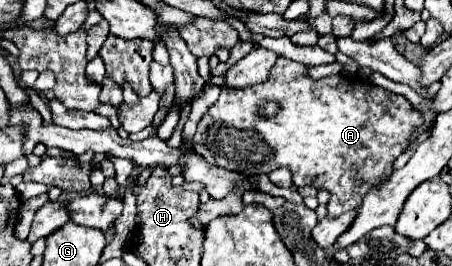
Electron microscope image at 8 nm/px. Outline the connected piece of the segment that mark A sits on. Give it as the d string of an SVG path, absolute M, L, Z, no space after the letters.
M279 56L277 62L275 62L275 66L273 66L273 70L271 70L271 74L269 74L269 82L263 82L263 84L257 84L257 86L249 86L249 88L243 88L243 90L229 90L229 88L223 88L221 90L219 100L207 110L207 114L201 118L201 122L197 126L193 148L209 164L221 166L225 170L233 170L233 172L239 172L239 174L253 176L253 174L269 174L275 168L287 168L287 170L291 170L293 182L299 188L301 186L315 186L317 190L327 190L331 194L327 216L329 218L337 218L337 216L341 216L341 214L345 214L349 210L357 210L361 206L361 200L367 194L367 190L373 190L373 186L381 186L381 182L385 182L385 178L389 178L389 174L393 172L395 158L407 148L409 138L413 136L413 130L417 130L417 126L421 126L421 112L415 110L405 96L391 94L385 88L379 88L375 84L369 84L369 82L365 82L361 78L347 78L345 74L327 76L327 78L321 78L321 80L315 82L315 80L311 80L305 74L305 68L299 62L293 62L293 60L287 60L287 58Z

